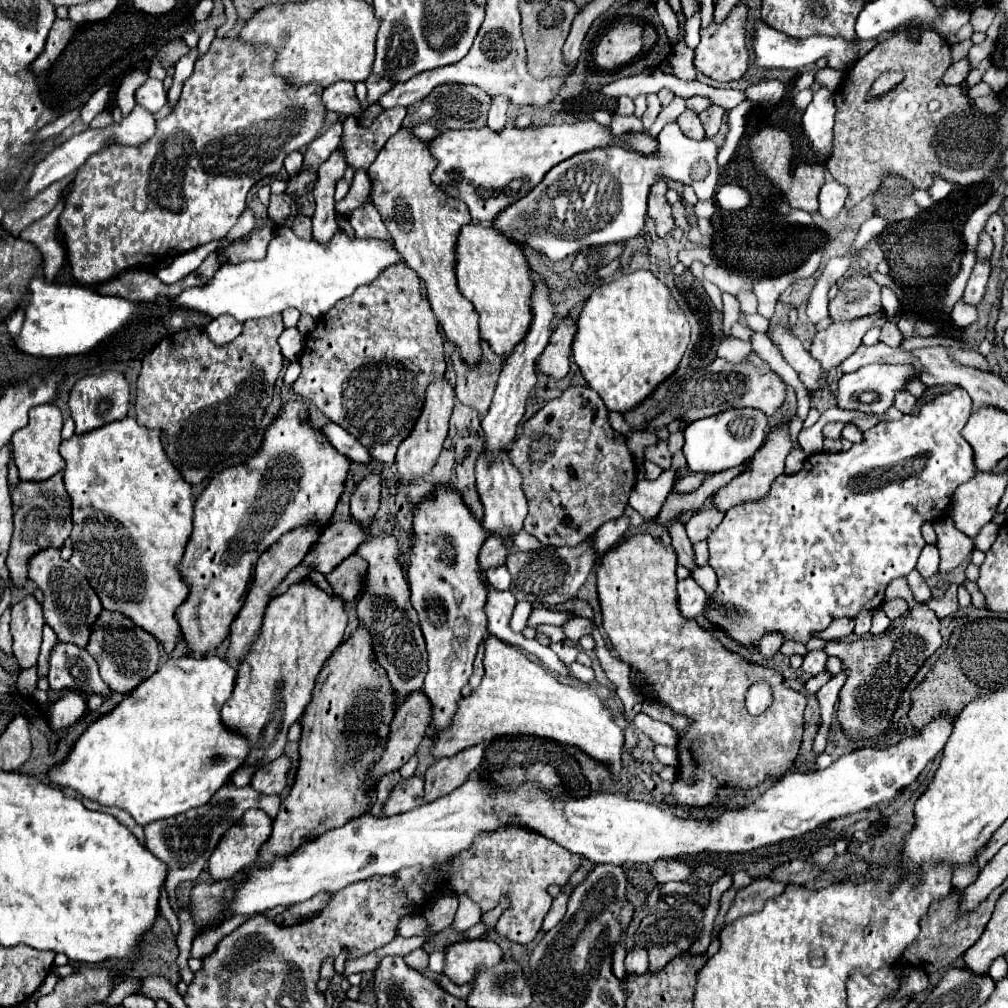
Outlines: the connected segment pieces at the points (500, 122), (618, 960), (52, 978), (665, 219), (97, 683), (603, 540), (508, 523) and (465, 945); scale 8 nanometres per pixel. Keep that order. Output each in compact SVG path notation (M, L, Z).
M495 96L493 98L493 106L489 110L489 120L487 120L487 126L493 130L493 132L501 132L505 128L505 112L507 112L507 100L503 96Z
M623 938L621 942L617 944L617 954L613 954L613 974L623 980L625 978L625 966L623 966L623 958L625 958L625 948L623 948Z
M49 972L49 976L43 980L43 984L39 986L39 990L27 1000L27 1002L35 1002L35 1000L39 1000L39 996L43 996L43 994L49 994L53 988L55 988L55 984L57 984L57 976L53 974L53 972Z
M655 182L651 186L651 192L649 192L649 216L655 218L655 224L657 224L657 234L663 238L667 236L675 222L673 222L673 216L671 216L671 206L669 202L665 200L665 192L667 192L667 184L665 182Z
M57 642L53 646L47 678L53 690L75 690L85 698L91 692L99 692L103 698L109 696L109 688L97 672L97 662L77 644Z
M625 516L605 522L599 530L595 530L591 534L591 538L593 538L591 540L591 548L593 548L593 552L595 554L605 554L623 536L627 526L629 526L629 520Z
M507 454L505 456L501 456L501 460L497 460L497 464L493 464L493 468L489 468L489 472L485 472L485 464L481 464L481 456L479 456L479 460L477 460L477 468L475 468L475 474L477 474L477 492L479 492L479 498L481 498L481 504L483 504L483 508L485 508L485 516L483 516L483 528L487 530L487 532L491 532L491 534L497 534L497 536L501 536L503 540L505 540L505 546L509 548L509 552L511 552L511 548L513 548L513 536L519 532L519 530L523 530L523 522L525 522L525 516L527 516L527 500L525 500L525 496L523 496L523 490L521 490L521 476L517 474L517 470L509 464L509 458L507 458Z
M487 938L455 942L445 948L447 966L445 974L455 984L467 984L477 976L477 970L493 968L503 960L503 950Z

